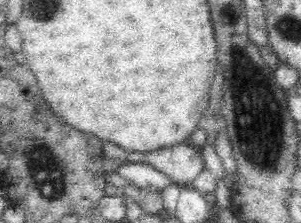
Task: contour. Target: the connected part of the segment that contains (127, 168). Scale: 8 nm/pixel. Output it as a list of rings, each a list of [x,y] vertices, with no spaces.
[[[126,162],[117,169],[120,175],[129,180],[130,185],[154,191],[161,191],[173,181],[161,171],[154,169],[150,164],[141,162]]]

